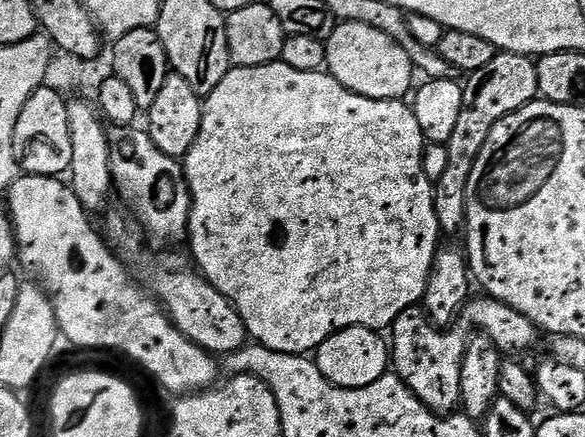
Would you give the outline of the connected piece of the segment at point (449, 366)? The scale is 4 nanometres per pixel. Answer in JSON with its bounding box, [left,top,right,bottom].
[391,312,466,416]

